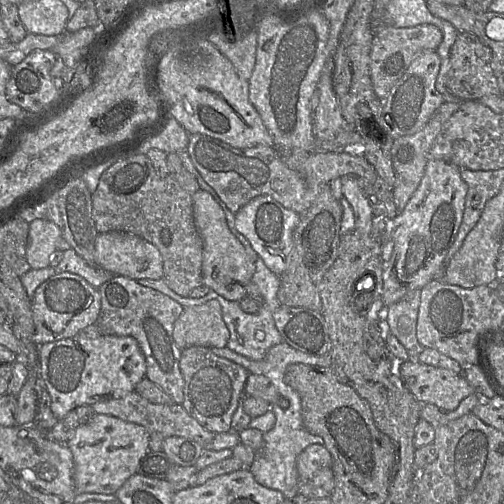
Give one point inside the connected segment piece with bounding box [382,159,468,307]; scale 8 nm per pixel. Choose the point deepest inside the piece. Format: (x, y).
(423, 232)

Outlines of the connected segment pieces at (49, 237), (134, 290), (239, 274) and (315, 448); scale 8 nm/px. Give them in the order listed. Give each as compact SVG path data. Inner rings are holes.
M35 219L29 223L26 259L32 269L49 266L51 254L57 250L56 242L61 229L53 221Z
M113 275L98 290L101 296L101 309L96 324L101 334L134 337L145 356L146 377L167 393L174 403L182 405L184 401L184 378L180 370L182 350L173 338L173 325L184 307L162 292L143 286L137 282L137 279L123 275Z
M202 189L191 194L196 229L203 241L202 282L223 298L240 301L247 297L256 264L230 231L225 213L213 196Z
M312 444L297 457L298 494L306 499L327 498L334 490L332 456L324 445Z

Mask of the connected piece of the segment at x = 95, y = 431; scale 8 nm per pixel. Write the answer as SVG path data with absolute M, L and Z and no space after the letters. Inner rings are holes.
M95 414L90 421L76 428L73 438L65 443L73 456L76 495L115 495L132 475L138 474L141 460L150 451L149 440L150 434L145 427L105 414Z

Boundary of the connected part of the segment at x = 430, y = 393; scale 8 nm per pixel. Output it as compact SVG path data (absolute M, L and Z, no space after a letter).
M407 360L397 364L396 372L404 381L413 397L421 404L434 404L446 411L455 410L460 402L474 393L474 389L465 379L463 373L456 374L448 369Z

